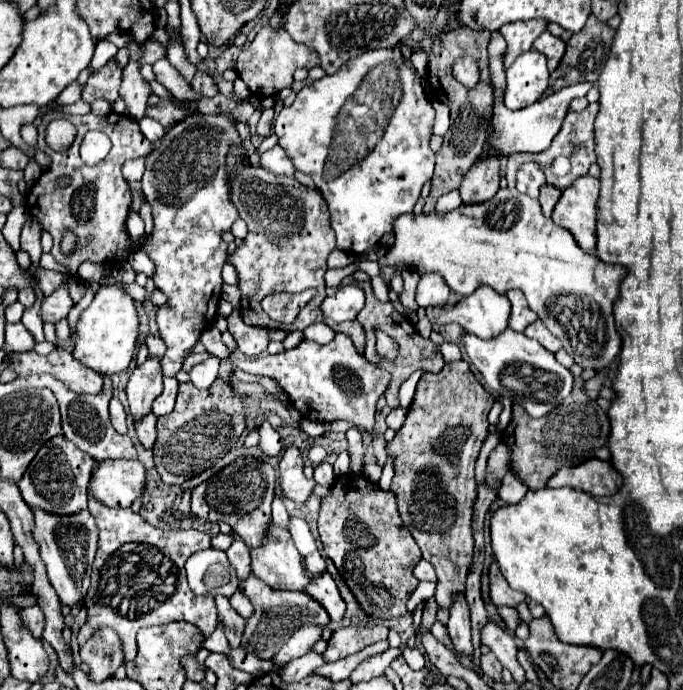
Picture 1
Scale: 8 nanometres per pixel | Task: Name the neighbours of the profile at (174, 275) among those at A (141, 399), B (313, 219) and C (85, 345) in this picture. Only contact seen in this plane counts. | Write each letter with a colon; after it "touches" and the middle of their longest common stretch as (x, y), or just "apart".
A: touches (160, 367)
B: touches (232, 199)
C: apart

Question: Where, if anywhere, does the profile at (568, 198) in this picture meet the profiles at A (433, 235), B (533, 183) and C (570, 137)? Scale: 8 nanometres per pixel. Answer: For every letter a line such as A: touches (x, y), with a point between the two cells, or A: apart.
A: touches (572, 236)
B: apart
C: touches (574, 181)

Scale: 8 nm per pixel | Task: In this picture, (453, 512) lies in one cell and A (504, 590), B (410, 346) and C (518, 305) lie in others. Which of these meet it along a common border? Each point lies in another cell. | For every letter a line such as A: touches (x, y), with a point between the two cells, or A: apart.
A: apart
B: touches (434, 373)
C: apart

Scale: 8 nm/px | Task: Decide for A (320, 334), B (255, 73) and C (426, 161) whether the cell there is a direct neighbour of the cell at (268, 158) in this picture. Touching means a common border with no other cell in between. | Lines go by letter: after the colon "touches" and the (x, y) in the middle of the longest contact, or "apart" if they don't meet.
A: apart
B: apart
C: touches (288, 156)

